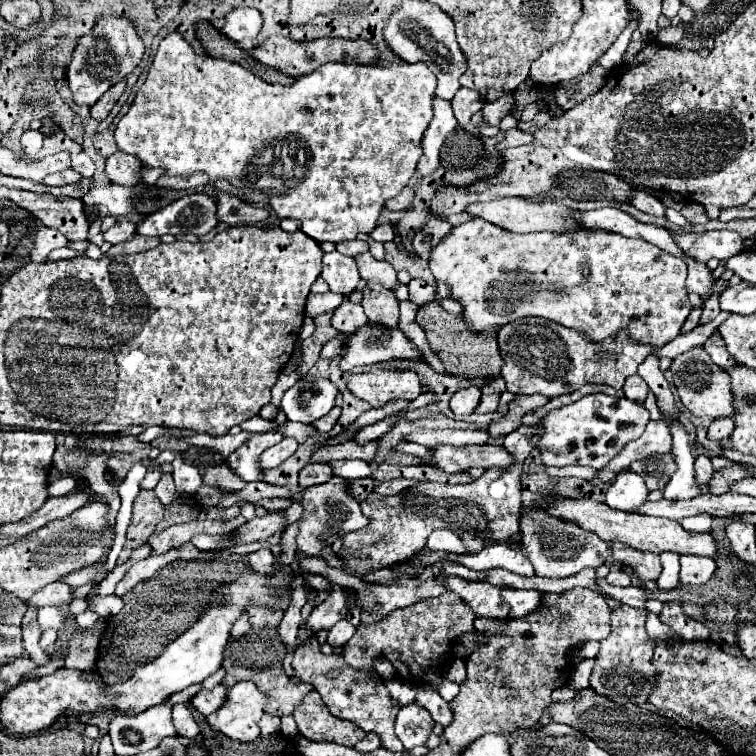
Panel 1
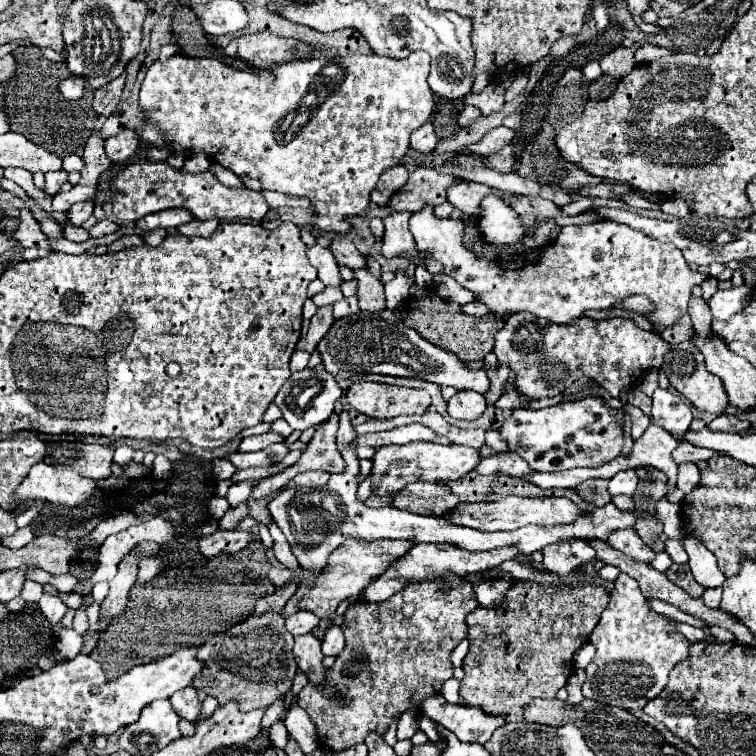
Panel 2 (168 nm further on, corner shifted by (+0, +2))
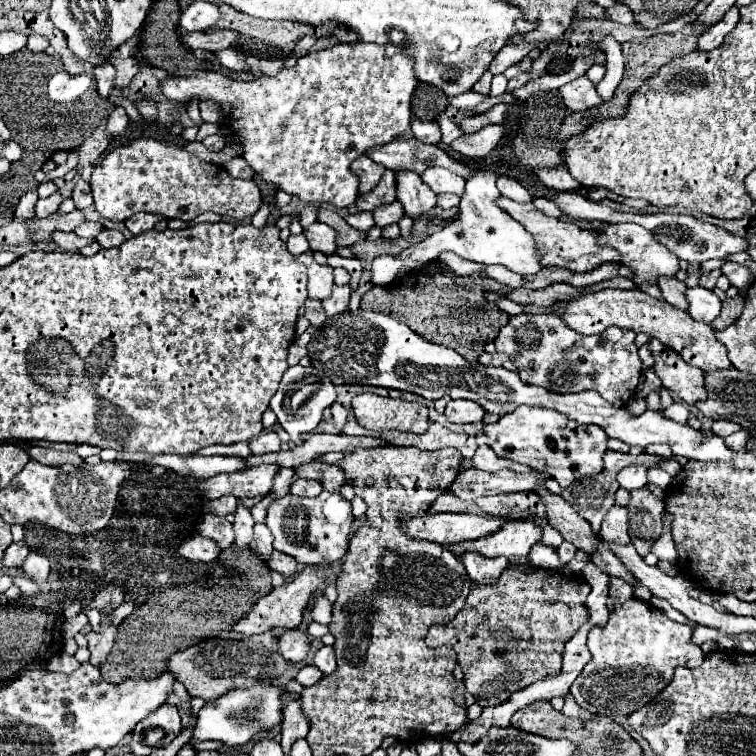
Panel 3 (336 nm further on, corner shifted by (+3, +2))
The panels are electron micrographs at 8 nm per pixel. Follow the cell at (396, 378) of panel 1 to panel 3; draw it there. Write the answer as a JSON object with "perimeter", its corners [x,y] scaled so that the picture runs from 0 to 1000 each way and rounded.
{"perimeter":[[[481,519],[468,524],[466,542],[474,561],[487,569],[529,569],[548,574],[561,574],[566,569],[566,542],[553,532],[505,526]]]}

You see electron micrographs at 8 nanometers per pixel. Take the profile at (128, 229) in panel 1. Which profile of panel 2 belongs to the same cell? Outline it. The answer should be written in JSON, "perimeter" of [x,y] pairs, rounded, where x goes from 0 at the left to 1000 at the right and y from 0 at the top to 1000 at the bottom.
{"perimeter":[[[134,291],[134,294],[128,294],[120,304],[118,304],[118,310],[123,312],[123,315],[136,315],[136,312],[142,312],[142,310],[152,310],[157,304],[157,299],[149,294],[149,291]]]}

